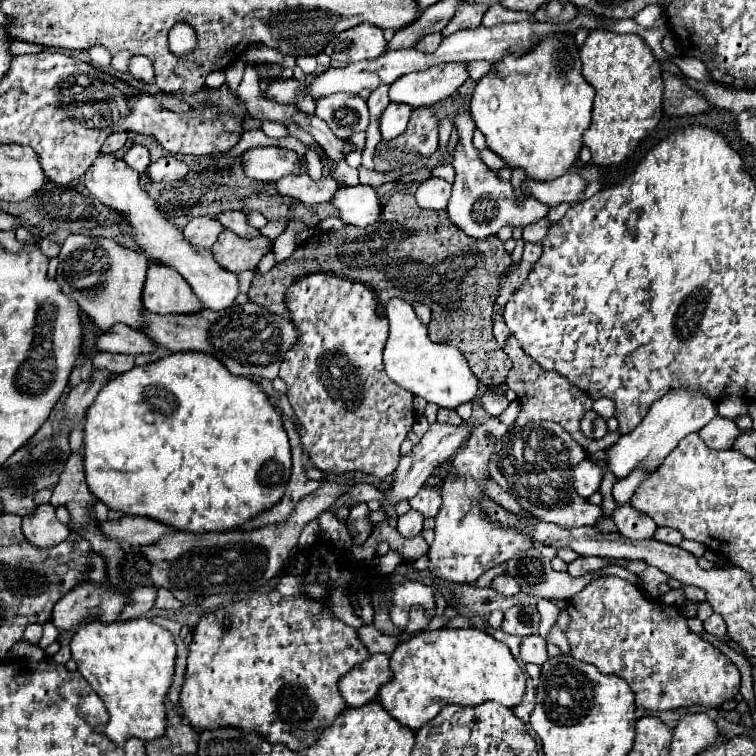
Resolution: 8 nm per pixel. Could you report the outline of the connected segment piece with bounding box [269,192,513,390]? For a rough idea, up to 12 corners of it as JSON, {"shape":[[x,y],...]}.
{"shape":[[397,192],[375,224],[317,232],[277,266],[431,308],[489,390],[513,364],[493,336],[511,254]]}

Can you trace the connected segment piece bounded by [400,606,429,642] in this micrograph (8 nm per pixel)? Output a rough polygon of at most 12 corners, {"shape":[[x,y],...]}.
{"shape":[[413,606],[400,642],[421,632],[429,618],[423,606]]}

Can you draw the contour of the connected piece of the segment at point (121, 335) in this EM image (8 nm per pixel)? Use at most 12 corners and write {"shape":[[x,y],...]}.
{"shape":[[115,324],[97,338],[99,350],[149,354],[157,344],[141,330]]}

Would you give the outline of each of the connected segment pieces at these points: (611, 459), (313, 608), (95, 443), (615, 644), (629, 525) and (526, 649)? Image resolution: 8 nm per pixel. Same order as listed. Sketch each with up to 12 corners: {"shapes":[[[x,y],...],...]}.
{"shapes":[[[673,390],[605,456],[615,482],[653,474],[717,414],[701,392]],[[253,594],[201,618],[195,730],[293,752],[371,652],[329,604]],[[219,360],[109,380],[85,416],[107,508],[239,528],[281,502],[281,414]],[[617,576],[571,600],[571,656],[635,704],[719,708],[737,666]],[[631,506],[611,514],[617,532],[629,540],[653,538],[655,522]],[[527,636],[521,644],[521,660],[545,664],[547,642]]]}

